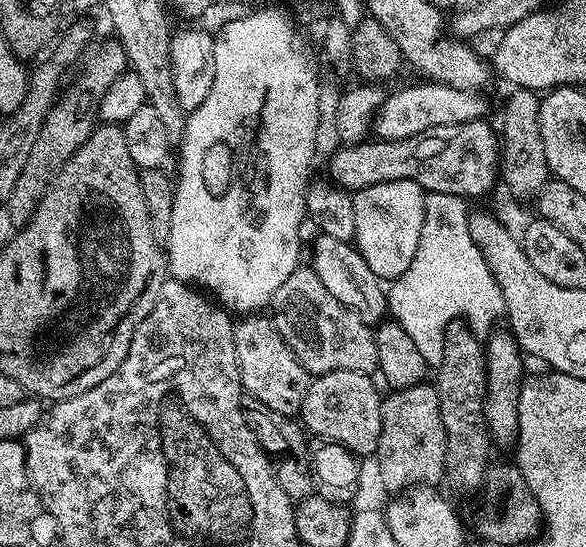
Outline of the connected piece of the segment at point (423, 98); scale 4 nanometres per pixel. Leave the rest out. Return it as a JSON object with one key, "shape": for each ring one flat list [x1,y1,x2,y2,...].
{"shape":[[420,82,410,88,401,88,384,97,381,107,372,118,371,132,378,140,402,140,411,134,431,130,431,126,466,124,480,120,486,114,485,100,480,91,468,92,462,88,452,88,446,84]]}

